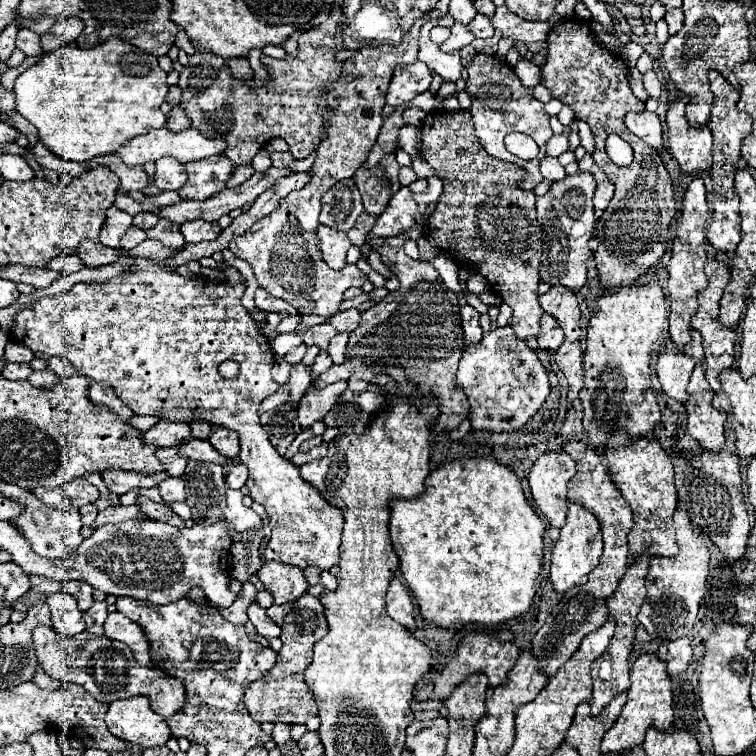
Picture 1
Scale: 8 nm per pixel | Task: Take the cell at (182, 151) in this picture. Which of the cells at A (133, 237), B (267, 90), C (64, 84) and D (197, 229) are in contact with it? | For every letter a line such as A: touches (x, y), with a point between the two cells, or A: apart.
A: apart
B: touches (210, 138)
C: touches (139, 134)
D: apart

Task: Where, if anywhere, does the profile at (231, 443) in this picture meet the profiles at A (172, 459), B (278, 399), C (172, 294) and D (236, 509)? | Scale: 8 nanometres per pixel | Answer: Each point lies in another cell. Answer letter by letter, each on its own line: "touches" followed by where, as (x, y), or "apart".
A: apart
B: apart
C: touches (235, 431)
D: apart

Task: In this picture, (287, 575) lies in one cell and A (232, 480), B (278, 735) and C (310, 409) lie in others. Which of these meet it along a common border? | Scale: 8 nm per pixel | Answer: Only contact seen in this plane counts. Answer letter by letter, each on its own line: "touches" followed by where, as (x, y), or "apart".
A: apart
B: apart
C: apart

